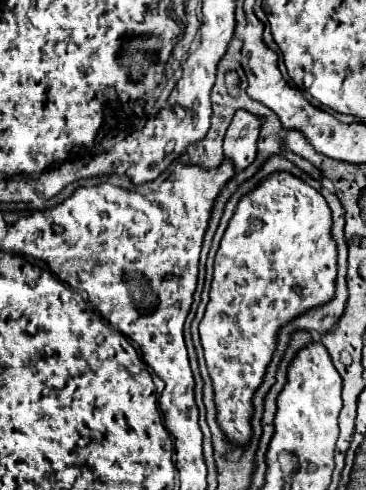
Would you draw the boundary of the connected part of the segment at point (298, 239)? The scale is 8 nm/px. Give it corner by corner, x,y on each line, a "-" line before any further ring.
277,171
261,179
261,183
241,197
229,227
215,255
215,273
205,315
199,323
201,345
215,389
217,423
229,439
245,445
251,437
251,397
261,385
265,369
275,351
277,331
281,325
311,309
307,305
323,305
331,293
323,293
323,273
337,273
337,249
331,239
331,213
319,191
299,177

